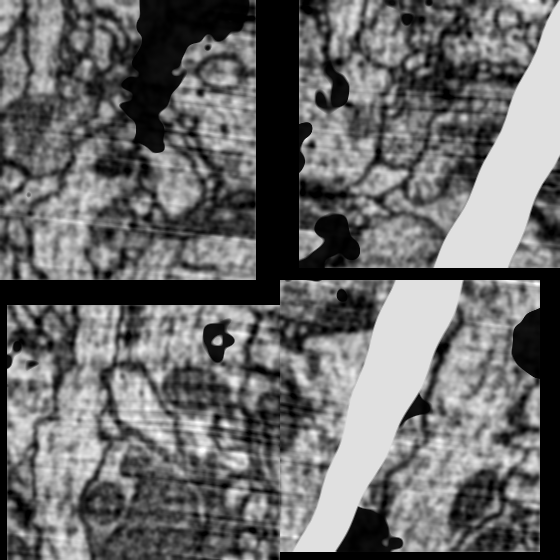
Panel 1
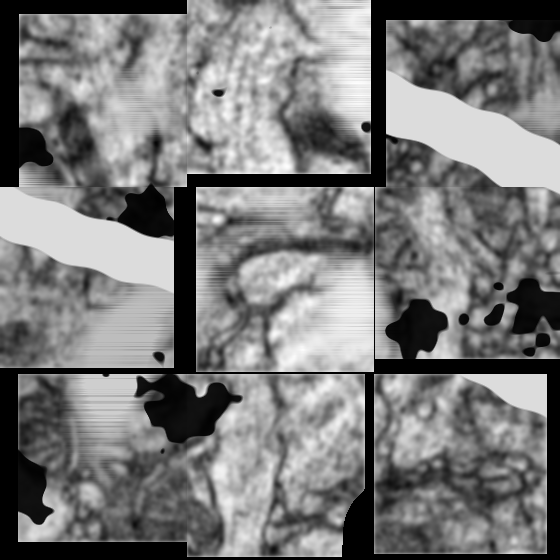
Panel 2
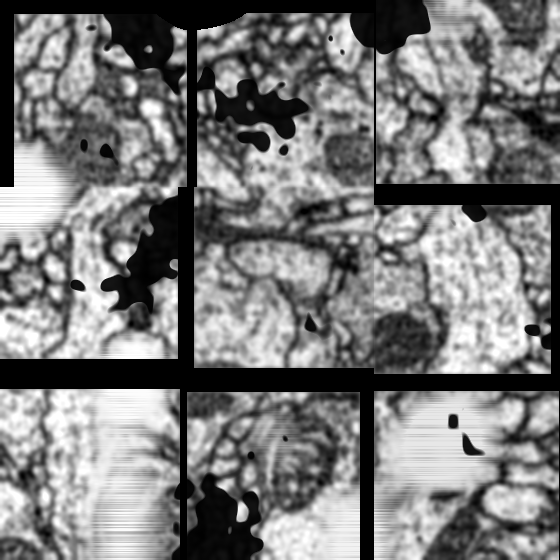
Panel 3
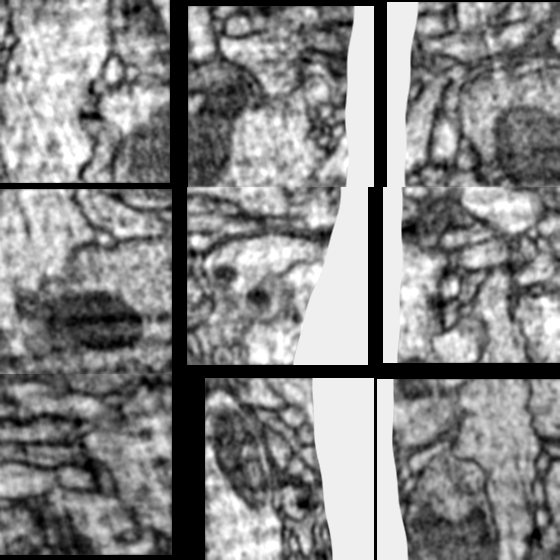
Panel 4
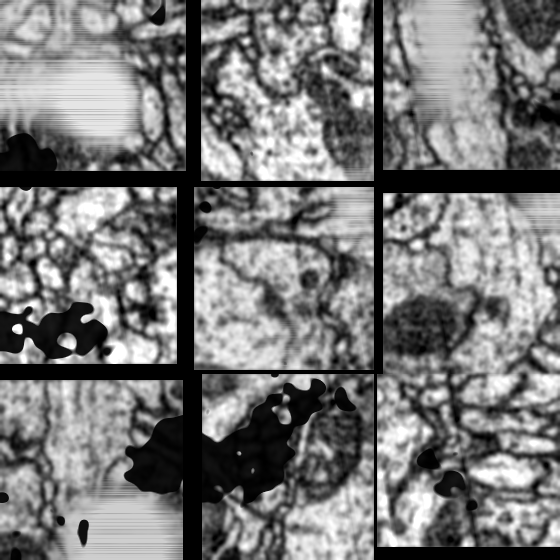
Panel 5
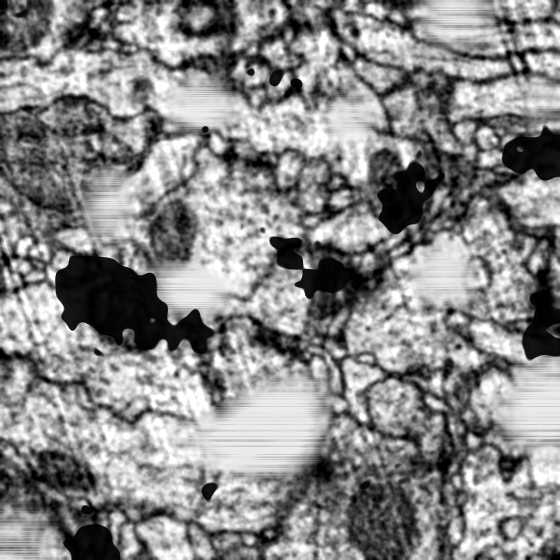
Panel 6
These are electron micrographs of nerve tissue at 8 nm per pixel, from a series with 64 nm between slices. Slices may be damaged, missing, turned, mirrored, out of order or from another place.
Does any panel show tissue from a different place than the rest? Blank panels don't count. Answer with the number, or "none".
none

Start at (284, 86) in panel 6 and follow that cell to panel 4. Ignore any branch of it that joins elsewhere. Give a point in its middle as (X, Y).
(537, 271)

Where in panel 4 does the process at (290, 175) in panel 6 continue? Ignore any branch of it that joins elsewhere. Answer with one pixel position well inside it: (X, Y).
(493, 251)

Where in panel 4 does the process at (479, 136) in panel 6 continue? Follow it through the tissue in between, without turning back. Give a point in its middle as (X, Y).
(445, 141)

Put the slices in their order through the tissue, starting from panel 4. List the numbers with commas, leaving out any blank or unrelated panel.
4, 5, 3, 2, 1, 6

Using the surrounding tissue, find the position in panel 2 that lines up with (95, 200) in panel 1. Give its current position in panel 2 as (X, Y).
(414, 228)

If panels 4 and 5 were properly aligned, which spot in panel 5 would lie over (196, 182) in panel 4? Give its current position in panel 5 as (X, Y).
(355, 170)

